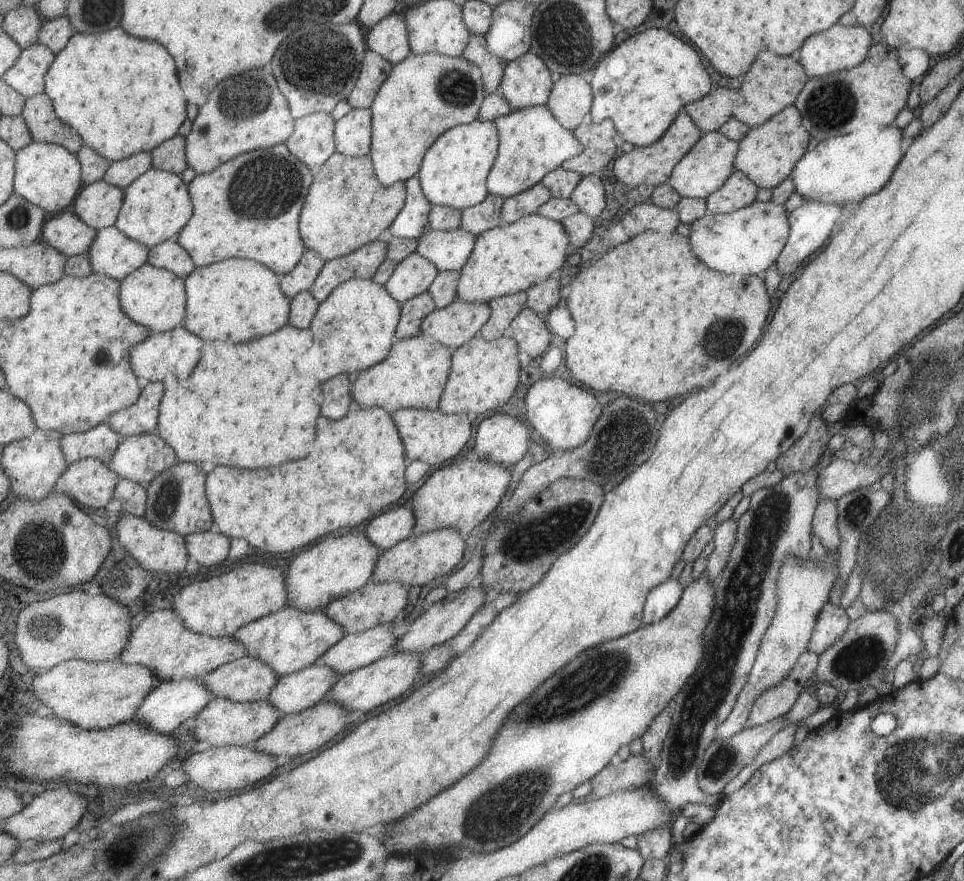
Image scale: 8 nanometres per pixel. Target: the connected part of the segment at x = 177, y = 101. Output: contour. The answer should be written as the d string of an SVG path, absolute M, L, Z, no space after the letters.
M120 26L100 33L83 34L74 32L65 43L63 50L54 56L53 62L44 74L44 93L49 97L57 118L79 135L83 145L92 148L110 163L123 160L141 151L149 153L165 139L177 134L177 128L185 120L186 105L179 84L179 79L175 74L175 66L173 66L173 58L167 54L167 50L163 46L159 46L155 42L147 42L147 40L139 40L135 37L131 38Z

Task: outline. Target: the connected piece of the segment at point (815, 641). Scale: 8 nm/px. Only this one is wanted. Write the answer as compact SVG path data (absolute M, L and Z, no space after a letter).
M826 603L817 614L806 650L815 655L821 654L827 646L841 638L849 624L849 618L843 608Z

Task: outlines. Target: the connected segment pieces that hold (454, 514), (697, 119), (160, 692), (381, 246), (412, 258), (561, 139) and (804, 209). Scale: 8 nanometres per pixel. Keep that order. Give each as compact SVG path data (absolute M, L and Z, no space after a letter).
M470 454L444 464L444 467L433 471L411 496L412 534L420 535L449 527L466 536L498 504L503 504L501 498L509 488L507 484L509 468L502 464Z
M719 87L699 100L684 104L681 110L689 115L702 134L717 131L732 116L731 109L741 102L737 90Z
M197 680L161 681L143 697L130 720L141 723L159 734L169 735L173 729L179 728L184 720L193 718L206 705L209 698L212 698L210 692L205 688L204 683Z
M373 241L345 256L324 262L309 292L320 303L338 284L347 279L371 279L385 260L386 244Z
M413 251L398 262L383 288L399 304L424 293L438 270L426 258Z
M545 105L512 110L505 116L492 120L498 132L498 149L493 164L486 176L489 195L512 197L531 188L549 171L555 170L569 157L578 155L582 146L565 130Z
M803 201L801 206L787 212L788 235L777 260L774 262L775 268L781 276L783 274L793 274L809 254L813 254L815 250L819 250L821 246L828 242L829 236L836 231L835 220L837 220L837 216L841 212L840 209L839 205Z

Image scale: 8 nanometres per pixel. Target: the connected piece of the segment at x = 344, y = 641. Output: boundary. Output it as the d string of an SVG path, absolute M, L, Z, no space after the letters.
M385 623L366 631L343 635L314 662L328 666L337 675L363 668L392 652L394 642L392 623Z

